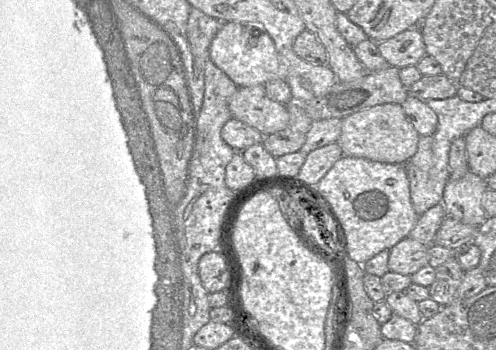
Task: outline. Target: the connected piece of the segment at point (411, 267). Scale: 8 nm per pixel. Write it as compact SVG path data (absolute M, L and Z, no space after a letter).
M410 237L402 239L390 249L389 271L412 276L429 265L430 245Z

